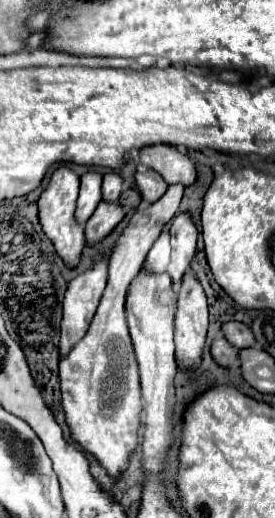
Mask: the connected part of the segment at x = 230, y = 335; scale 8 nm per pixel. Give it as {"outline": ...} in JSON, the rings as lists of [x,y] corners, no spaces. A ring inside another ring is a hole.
{"outline":[[[230,321],[230,323],[224,323],[222,327],[226,339],[238,347],[238,349],[246,349],[246,347],[254,347],[256,345],[256,339],[254,339],[254,333],[250,331],[250,327],[246,327],[244,323],[238,323],[238,321]]]}

